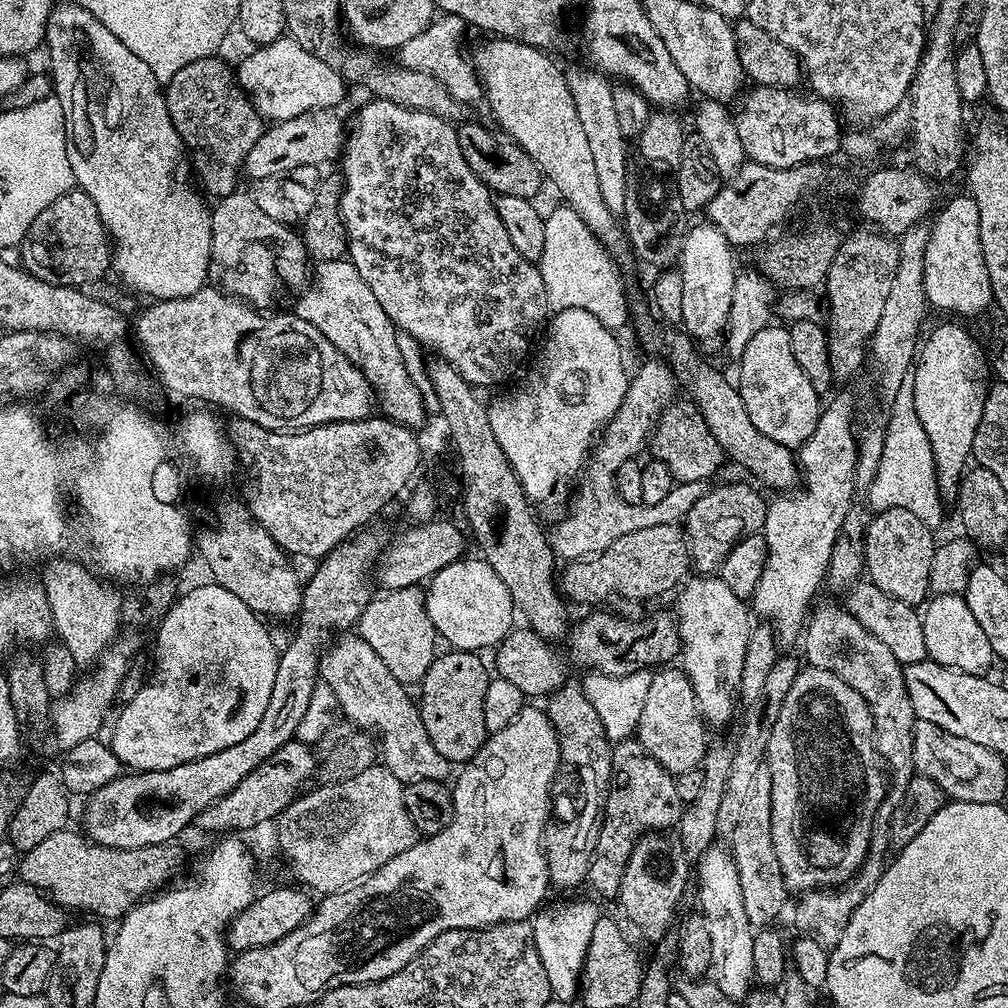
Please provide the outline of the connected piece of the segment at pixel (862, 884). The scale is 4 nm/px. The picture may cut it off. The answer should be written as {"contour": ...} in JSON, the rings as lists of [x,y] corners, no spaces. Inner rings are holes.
{"contour":[[[880,834],[873,835],[863,866],[847,884],[833,887],[831,890],[805,892],[797,899],[800,900],[796,904],[796,924],[801,928],[799,931],[805,936],[814,938],[814,942],[818,942],[823,948],[829,950],[835,948],[838,938],[842,938],[842,930],[846,930],[846,922],[850,922],[862,898],[866,898],[870,890],[874,890],[878,878],[882,878],[889,863],[890,852],[888,856],[887,838]]]}

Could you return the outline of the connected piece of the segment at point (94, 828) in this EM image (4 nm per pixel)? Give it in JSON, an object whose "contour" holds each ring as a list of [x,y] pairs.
{"contour":[[[361,530],[330,550],[315,565],[316,573],[303,585],[298,609],[300,629],[279,653],[274,690],[270,694],[266,714],[254,734],[234,746],[228,746],[226,750],[218,750],[218,754],[206,754],[170,770],[136,772],[128,774],[132,776],[120,776],[117,780],[116,777],[109,779],[102,790],[92,793],[86,800],[82,828],[92,843],[103,847],[136,848],[175,841],[175,836],[191,820],[192,823],[199,821],[208,806],[230,794],[242,778],[246,778],[252,770],[258,770],[270,754],[282,750],[282,746],[295,737],[310,706],[310,698],[314,698],[322,650],[329,647],[334,634],[359,625],[361,614],[374,598],[374,569],[386,551],[386,539],[380,532],[368,531],[372,530]]]}

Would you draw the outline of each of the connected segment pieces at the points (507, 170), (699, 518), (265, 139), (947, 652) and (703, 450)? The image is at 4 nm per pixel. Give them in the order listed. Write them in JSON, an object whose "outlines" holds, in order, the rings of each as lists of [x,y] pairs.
{"outlines":[[[[464,124],[456,128],[458,146],[462,146],[462,158],[466,158],[466,166],[470,166],[470,170],[474,170],[489,192],[497,197],[513,196],[535,201],[542,185],[539,166],[530,158],[530,154],[520,149],[520,145],[493,132],[484,124]]],[[[724,484],[721,488],[712,488],[689,510],[686,517],[686,543],[690,549],[691,567],[696,567],[697,573],[715,573],[733,544],[747,536],[763,533],[768,500],[760,497],[751,488],[753,485],[748,484]]],[[[318,108],[292,119],[267,127],[245,160],[244,172],[252,180],[291,174],[298,168],[320,168],[324,160],[341,155],[346,139],[346,124],[336,117],[332,110]]],[[[933,595],[925,605],[921,620],[929,659],[947,668],[962,670],[975,676],[987,675],[994,657],[990,642],[978,625],[963,595]]],[[[677,399],[669,404],[661,414],[655,431],[650,437],[651,455],[664,463],[676,484],[708,482],[711,476],[723,464],[726,464],[726,457],[718,446],[718,438],[710,434],[710,426],[706,426],[696,405],[692,403],[691,399],[683,399]]]]}

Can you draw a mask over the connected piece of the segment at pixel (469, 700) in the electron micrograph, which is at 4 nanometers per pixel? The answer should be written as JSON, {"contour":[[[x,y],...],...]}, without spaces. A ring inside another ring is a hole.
{"contour":[[[447,651],[437,655],[420,681],[418,707],[421,722],[425,724],[426,733],[438,753],[452,766],[463,766],[474,758],[474,754],[478,754],[490,735],[484,721],[490,668],[479,660],[481,657],[477,653]]]}

